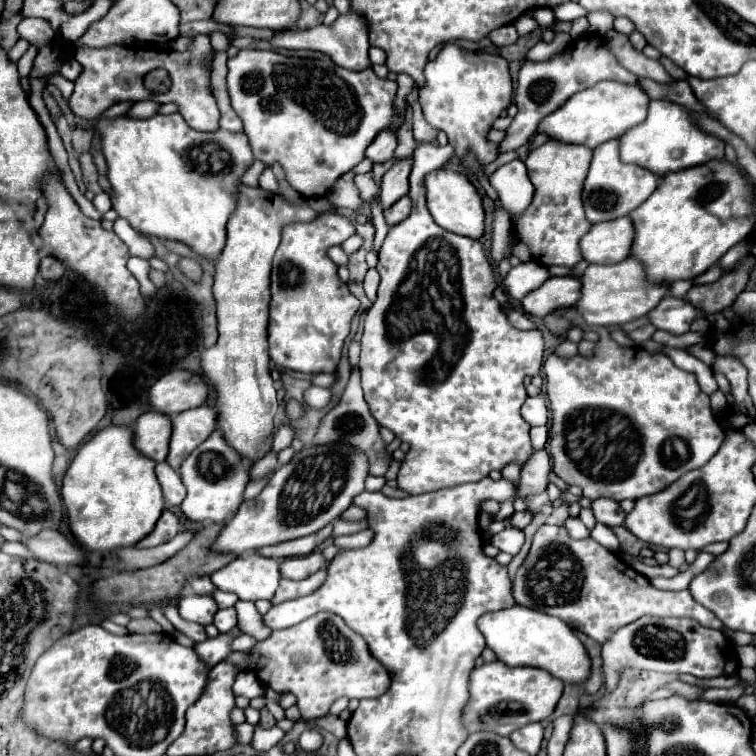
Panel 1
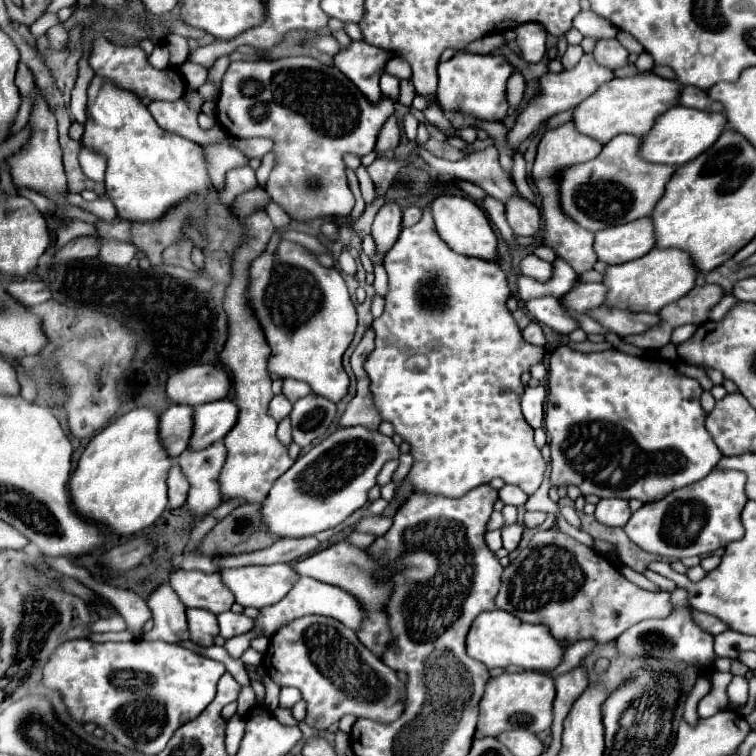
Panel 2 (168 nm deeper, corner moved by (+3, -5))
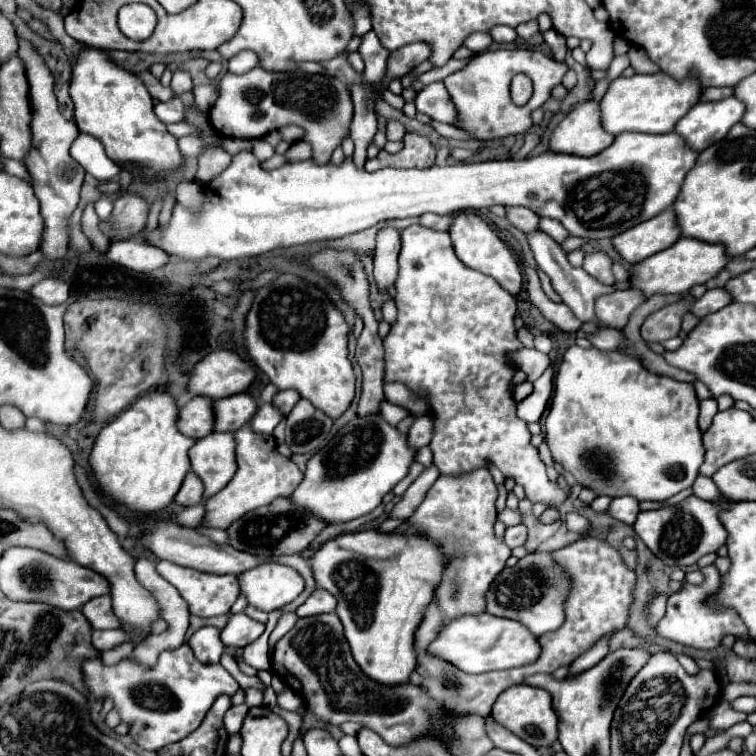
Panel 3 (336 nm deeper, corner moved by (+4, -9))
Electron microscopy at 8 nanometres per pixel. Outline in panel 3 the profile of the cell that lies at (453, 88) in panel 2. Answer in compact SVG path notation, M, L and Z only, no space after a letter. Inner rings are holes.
M498 49L484 51L476 55L464 69L448 75L442 83L446 85L460 117L460 129L470 131L478 141L500 139L506 135L520 135L532 127L530 113L538 109L548 97L550 91L562 81L568 67L564 63L546 57L542 51L530 49ZM516 73L526 73L534 83L534 93L524 107L518 107L510 99L510 81Z

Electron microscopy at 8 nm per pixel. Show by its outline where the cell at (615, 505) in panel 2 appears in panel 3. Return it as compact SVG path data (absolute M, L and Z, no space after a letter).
M616 497L612 499L608 513L626 525L632 525L636 521L636 515L640 513L638 501L634 497Z

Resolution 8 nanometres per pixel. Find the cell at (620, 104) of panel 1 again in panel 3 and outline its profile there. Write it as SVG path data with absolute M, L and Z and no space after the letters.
M666 73L656 75L632 75L632 77L618 77L610 83L606 95L600 101L602 113L602 127L610 135L626 133L626 131L640 131L640 133L668 133L674 129L676 121L700 99L700 85L694 79L676 81Z

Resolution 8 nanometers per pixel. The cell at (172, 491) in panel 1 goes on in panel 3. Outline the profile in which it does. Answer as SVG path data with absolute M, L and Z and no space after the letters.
M188 473L188 475L184 477L184 481L182 481L182 485L180 485L174 501L176 501L178 505L184 505L184 507L188 507L188 505L198 505L198 503L200 503L200 497L202 497L202 491L204 491L202 481L200 481L194 473Z

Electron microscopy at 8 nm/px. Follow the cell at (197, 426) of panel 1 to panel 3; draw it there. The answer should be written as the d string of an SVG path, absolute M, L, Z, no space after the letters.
M248 393L218 399L214 401L214 431L234 433L242 425L250 423L254 413L256 413L256 401Z

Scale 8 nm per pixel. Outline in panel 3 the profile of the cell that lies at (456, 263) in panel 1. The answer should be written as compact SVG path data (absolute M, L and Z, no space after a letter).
M410 225L400 233L400 237L400 269L394 283L398 315L382 341L386 353L384 383L404 383L412 393L426 401L428 415L434 421L428 447L432 449L434 465L440 475L458 477L472 473L474 469L488 469L494 465L506 479L514 479L516 485L522 485L532 503L544 501L550 507L562 503L568 495L556 483L548 481L546 465L540 461L538 451L530 443L530 431L526 423L516 417L512 377L520 367L510 359L510 353L522 349L522 343L518 341L514 327L514 297L492 277L466 267L456 257L448 233Z

